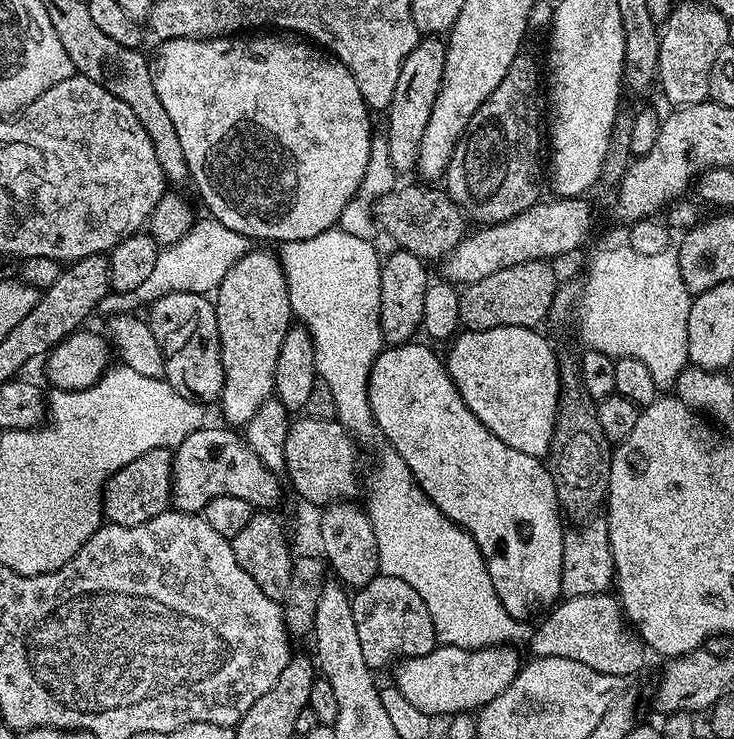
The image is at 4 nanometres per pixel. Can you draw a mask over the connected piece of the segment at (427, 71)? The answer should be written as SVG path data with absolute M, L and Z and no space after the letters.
M440 38L421 39L420 43L414 46L414 50L410 50L406 62L402 62L402 71L398 73L398 86L394 86L394 98L386 109L390 162L398 174L408 171L411 173L416 167L418 146L422 146L422 134L426 131L426 122L430 122L434 102L438 99L445 62L446 44Z

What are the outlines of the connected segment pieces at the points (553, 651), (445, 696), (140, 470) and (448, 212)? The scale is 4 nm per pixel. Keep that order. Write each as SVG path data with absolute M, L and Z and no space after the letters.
M611 593L567 597L564 601L557 603L544 619L546 620L540 626L538 624L533 629L528 640L528 646L535 657L568 658L574 662L582 662L592 670L597 670L598 673L610 674L621 680L636 673L644 664L646 645L624 615L619 599Z
M445 644L430 654L407 657L395 665L394 685L402 696L431 718L451 718L456 713L475 713L514 682L522 667L522 659L512 646L459 648Z
M167 448L152 449L122 466L103 488L103 519L118 526L138 526L169 511L172 503L172 458L173 453Z
M420 186L424 188L404 188L397 187L394 192L387 192L385 196L381 196L379 200L371 205L372 212L376 215L376 220L380 223L380 228L384 232L392 235L392 240L397 249L414 254L419 260L425 262L443 261L454 248L458 246L458 242L462 242L466 235L466 217L460 211L459 206L448 197L447 191L436 189L436 186Z

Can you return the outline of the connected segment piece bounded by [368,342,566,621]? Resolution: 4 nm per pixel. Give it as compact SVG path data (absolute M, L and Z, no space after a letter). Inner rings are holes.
M416 343L385 347L373 362L369 374L368 401L379 435L384 435L388 439L387 447L397 452L406 466L410 466L410 474L416 479L417 486L432 499L434 506L438 506L446 518L472 535L506 614L515 620L527 621L532 618L528 616L547 613L562 596L562 550L566 535L552 473L544 476L549 480L540 480L540 472L532 472L536 458L513 448L502 466L496 458L506 450L506 446L490 446L488 438L492 432L486 430L486 426L474 418L470 406L462 402L447 371L437 363L437 353L427 348L427 343ZM392 360L431 360L434 364L416 368L416 372L396 372L396 376L392 376Z

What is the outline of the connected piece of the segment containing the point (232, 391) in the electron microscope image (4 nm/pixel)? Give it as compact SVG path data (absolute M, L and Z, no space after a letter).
M249 250L222 278L214 293L220 361L224 371L224 385L218 401L220 412L232 426L247 426L250 418L274 392L274 366L278 366L278 350L282 338L293 327L294 317L288 283L279 255L273 252Z

